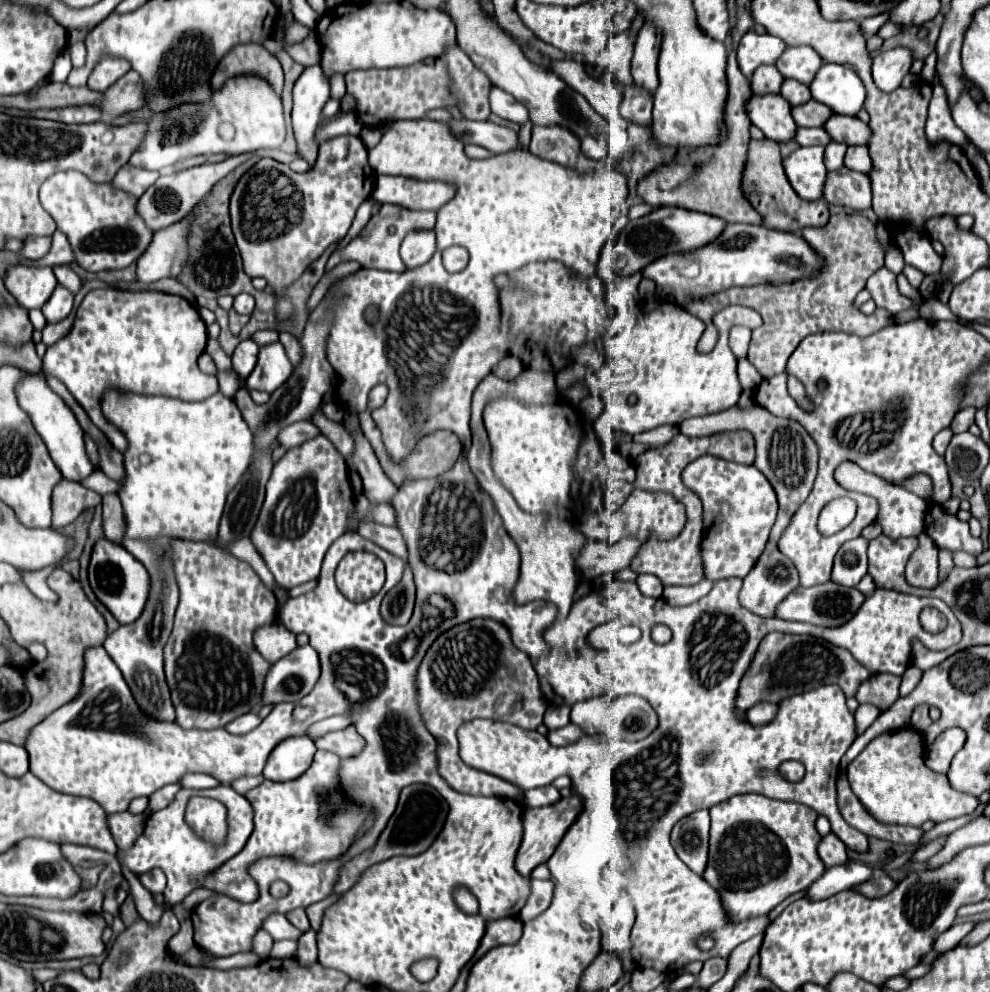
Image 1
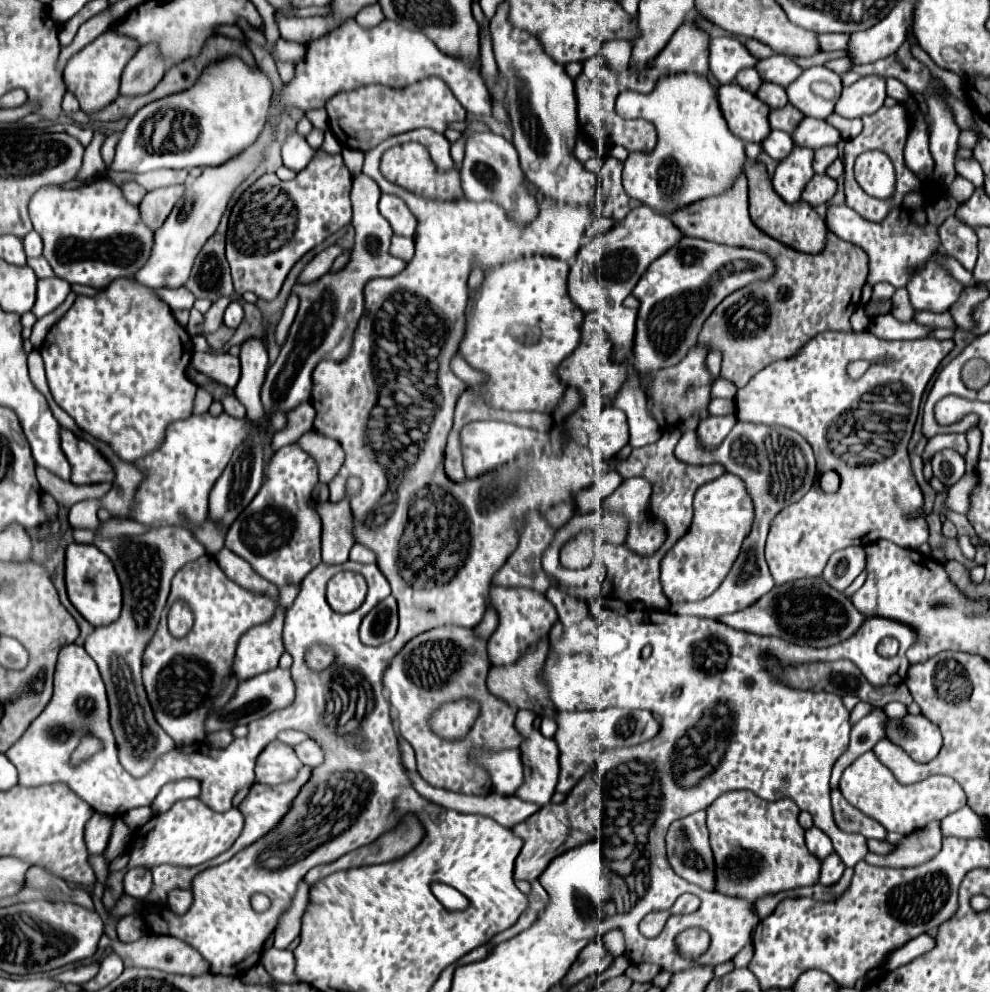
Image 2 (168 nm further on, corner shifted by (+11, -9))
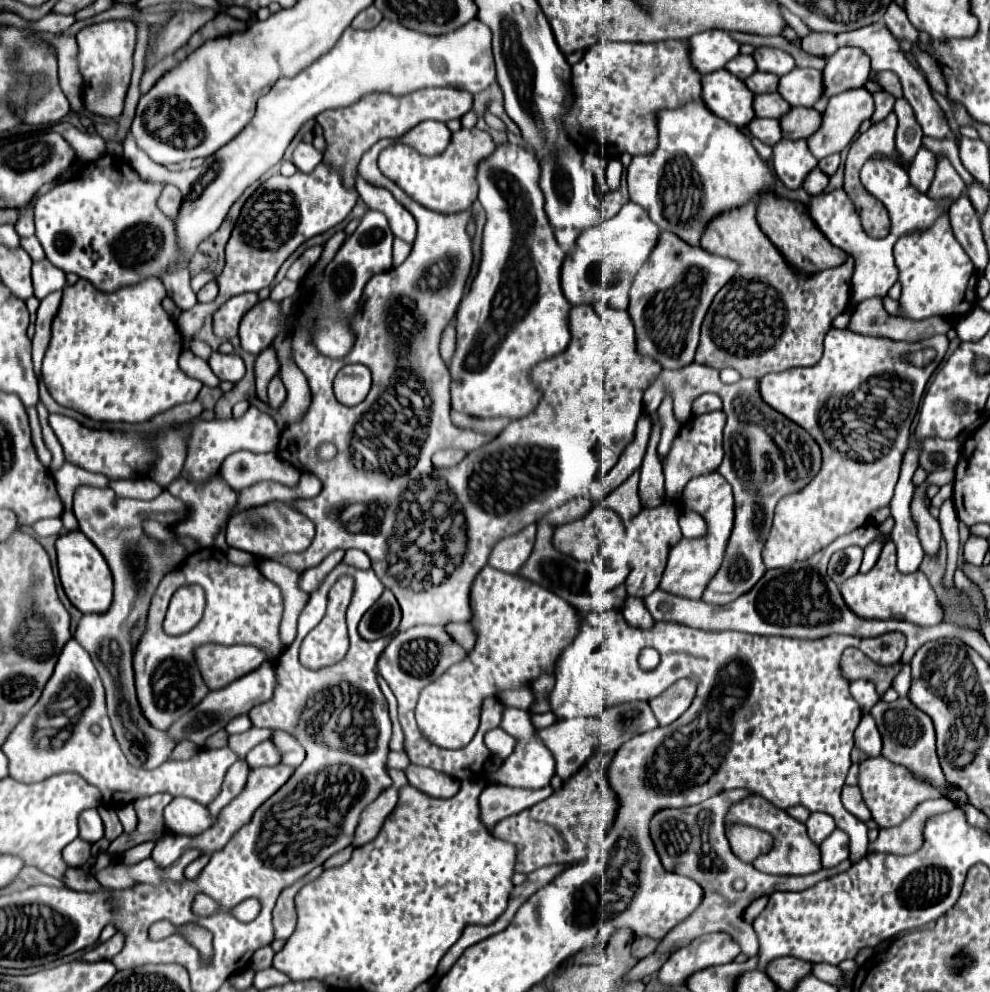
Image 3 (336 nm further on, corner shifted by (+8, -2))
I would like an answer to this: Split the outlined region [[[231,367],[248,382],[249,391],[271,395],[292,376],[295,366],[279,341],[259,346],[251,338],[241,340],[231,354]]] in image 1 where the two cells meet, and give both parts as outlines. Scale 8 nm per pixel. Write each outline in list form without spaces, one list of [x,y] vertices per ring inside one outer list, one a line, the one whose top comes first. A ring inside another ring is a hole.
[[[248,338],[241,340],[231,354],[231,367],[240,373],[242,381],[249,378],[258,363],[260,347],[253,339]]]
[[[269,343],[260,347],[258,363],[244,382],[248,382],[249,391],[266,392],[271,395],[290,379],[294,368],[282,343]]]

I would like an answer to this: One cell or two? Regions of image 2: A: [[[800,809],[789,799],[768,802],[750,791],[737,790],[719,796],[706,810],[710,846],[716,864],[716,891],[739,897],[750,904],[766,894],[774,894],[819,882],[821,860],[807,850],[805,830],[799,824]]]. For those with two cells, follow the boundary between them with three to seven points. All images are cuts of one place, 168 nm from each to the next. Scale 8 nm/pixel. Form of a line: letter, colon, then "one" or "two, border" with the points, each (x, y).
A: one

